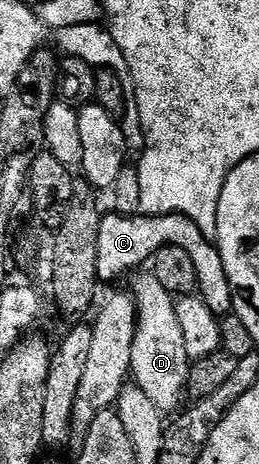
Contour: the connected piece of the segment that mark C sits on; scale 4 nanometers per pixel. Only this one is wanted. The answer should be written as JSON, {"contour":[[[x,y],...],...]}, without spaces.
{"contour":[[[105,212],[101,216],[98,231],[98,275],[101,282],[116,281],[127,273],[135,274],[139,265],[147,266],[155,258],[157,251],[166,245],[182,247],[182,251],[186,251],[190,259],[194,259],[194,267],[198,267],[200,280],[198,293],[206,307],[210,307],[210,311],[221,319],[231,314],[234,309],[234,294],[220,250],[210,240],[209,234],[198,223],[194,223],[194,219],[181,213],[150,217]]]}

